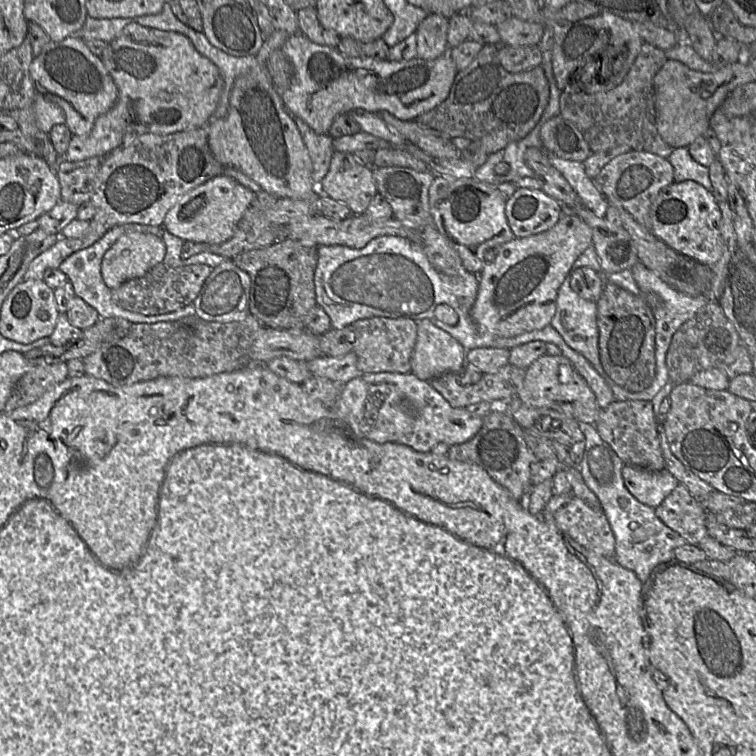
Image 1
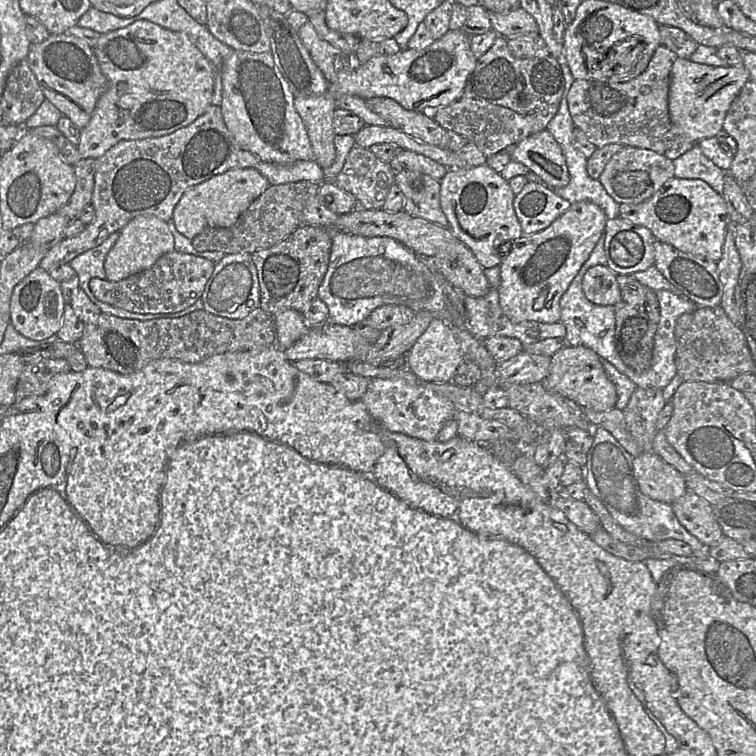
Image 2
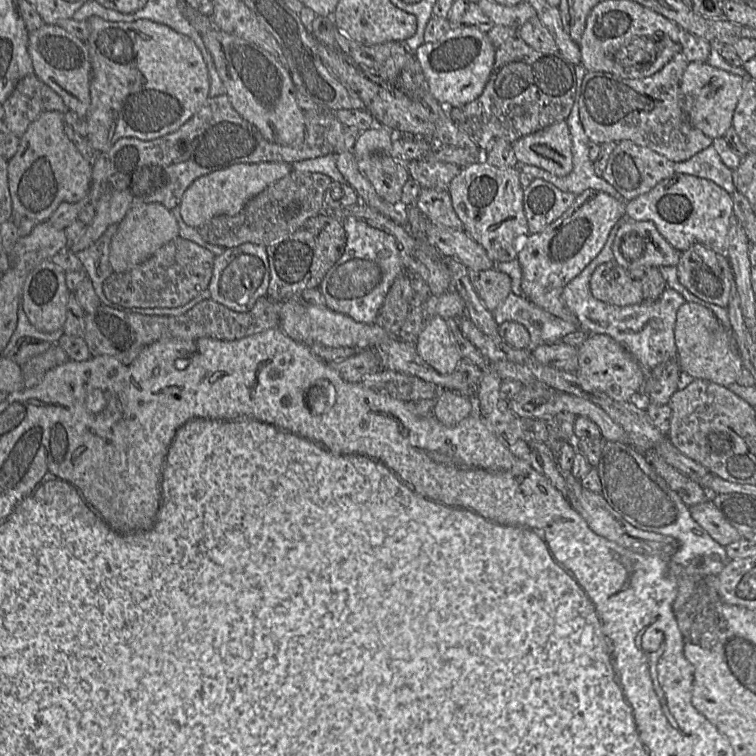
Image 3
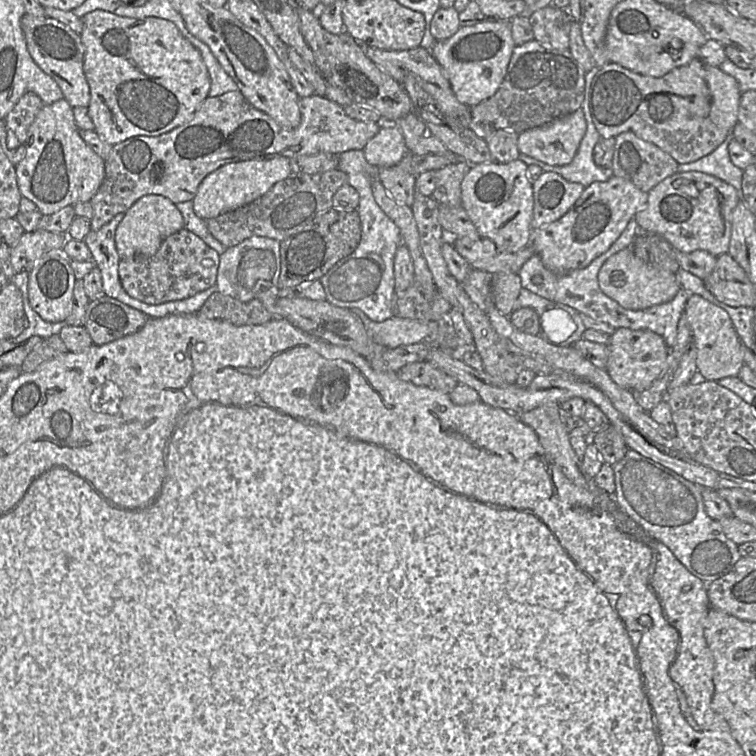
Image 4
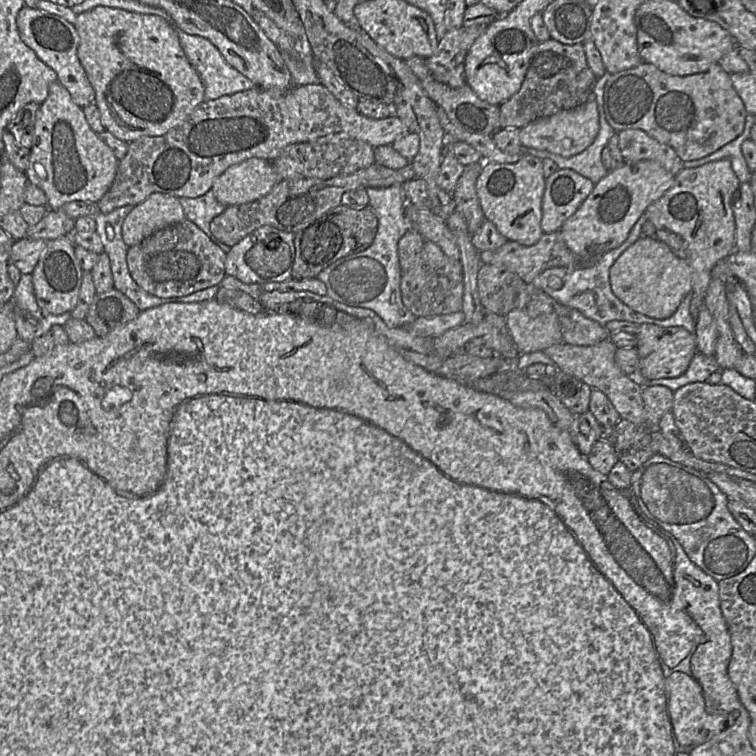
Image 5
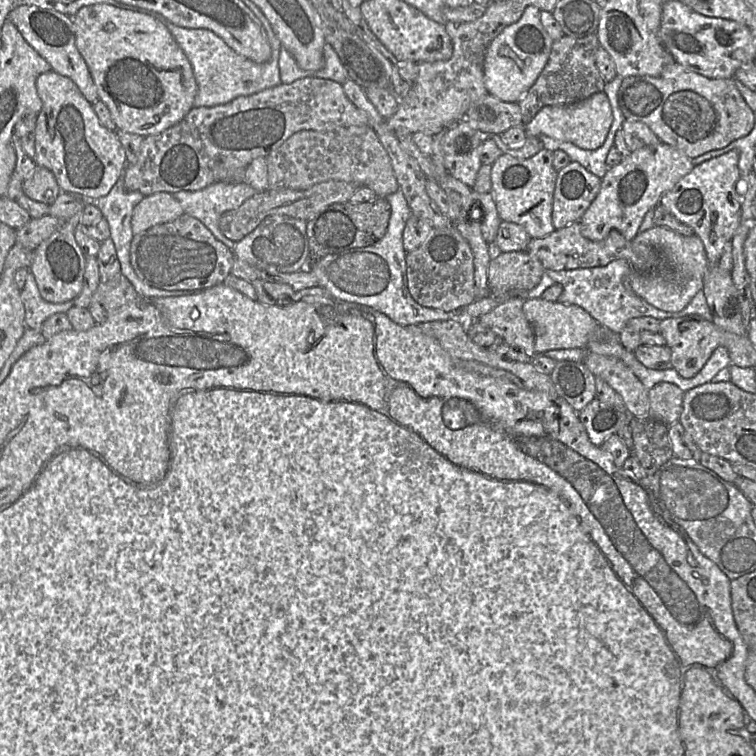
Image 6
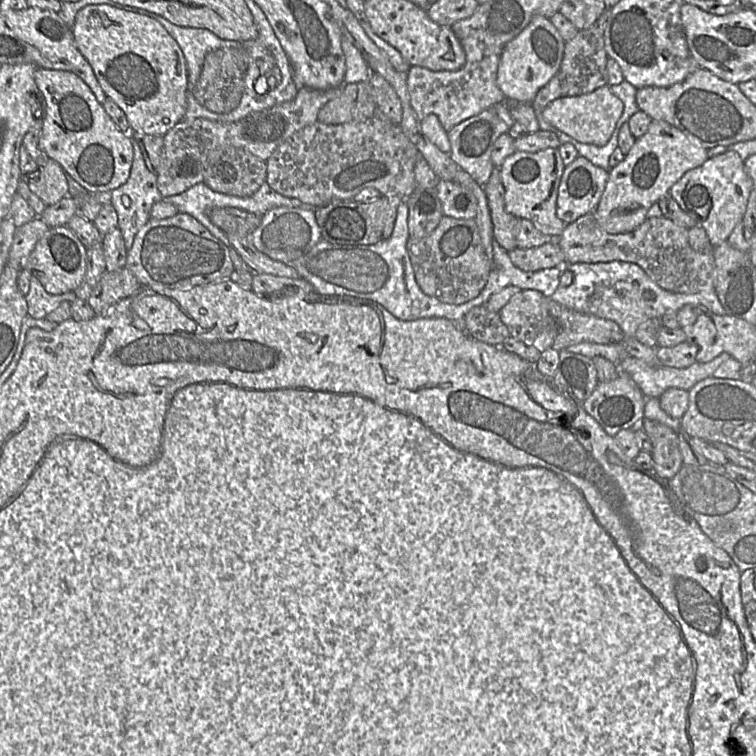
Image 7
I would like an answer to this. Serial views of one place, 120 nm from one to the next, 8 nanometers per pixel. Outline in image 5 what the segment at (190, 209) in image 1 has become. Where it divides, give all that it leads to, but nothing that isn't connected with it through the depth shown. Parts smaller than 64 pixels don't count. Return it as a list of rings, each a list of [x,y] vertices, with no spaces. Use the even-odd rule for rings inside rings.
[[[250,158],[227,168],[210,191],[220,203],[233,206],[264,197],[279,182],[271,161]]]

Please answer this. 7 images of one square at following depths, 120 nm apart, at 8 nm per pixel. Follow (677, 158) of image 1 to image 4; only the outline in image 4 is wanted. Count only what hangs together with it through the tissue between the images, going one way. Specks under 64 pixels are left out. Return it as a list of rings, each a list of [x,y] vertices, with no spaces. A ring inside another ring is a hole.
[[[731,134],[710,154],[697,161],[678,165],[678,172],[698,171],[715,176],[732,185],[741,195],[743,170],[735,166],[729,156],[728,146],[733,140]]]

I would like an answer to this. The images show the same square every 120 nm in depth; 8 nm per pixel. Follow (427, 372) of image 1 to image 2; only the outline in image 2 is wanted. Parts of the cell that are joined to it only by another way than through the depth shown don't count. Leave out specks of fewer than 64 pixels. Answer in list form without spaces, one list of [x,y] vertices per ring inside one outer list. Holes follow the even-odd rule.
[[[440,318],[434,319],[406,355],[406,366],[424,382],[452,381],[465,355],[451,327]]]

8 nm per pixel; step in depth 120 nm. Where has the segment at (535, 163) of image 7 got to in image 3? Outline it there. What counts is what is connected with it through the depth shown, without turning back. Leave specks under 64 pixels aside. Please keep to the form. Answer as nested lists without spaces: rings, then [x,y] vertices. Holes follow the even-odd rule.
[[[478,161],[461,169],[451,181],[448,192],[453,208],[464,225],[464,231],[484,247],[491,260],[504,263],[517,258],[520,244],[530,234],[523,206],[524,188],[520,183],[520,170],[515,167],[500,169],[485,161]]]

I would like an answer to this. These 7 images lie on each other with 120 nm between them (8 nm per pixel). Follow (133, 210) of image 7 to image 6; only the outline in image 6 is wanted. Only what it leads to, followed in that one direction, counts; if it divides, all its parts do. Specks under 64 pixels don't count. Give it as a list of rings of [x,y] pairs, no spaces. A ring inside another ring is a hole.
[[[121,176],[121,178],[119,178],[119,180],[116,182],[111,191],[106,196],[97,199],[94,202],[90,202],[101,210],[103,218],[105,218],[109,224],[110,238],[113,240],[115,245],[117,257],[121,266],[121,274],[131,282],[131,284],[133,285],[137,294],[140,297],[176,297],[196,292],[196,291],[183,291],[183,290],[168,291],[151,287],[145,284],[143,281],[141,281],[135,274],[130,262],[130,244],[132,238],[134,237],[131,228],[131,218],[134,207],[144,197],[145,196],[139,191],[127,191],[124,186],[123,177]]]

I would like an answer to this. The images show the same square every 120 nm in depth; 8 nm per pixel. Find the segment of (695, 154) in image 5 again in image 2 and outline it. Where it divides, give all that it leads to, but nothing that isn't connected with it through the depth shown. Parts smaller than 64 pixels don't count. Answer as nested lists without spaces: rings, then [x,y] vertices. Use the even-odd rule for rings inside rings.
[[[660,45],[646,70],[628,82],[575,80],[567,94],[568,109],[575,127],[579,128],[597,148],[609,144],[623,144],[655,151],[672,161],[683,155],[697,143],[679,134],[670,120],[670,73],[677,58],[673,51]]]

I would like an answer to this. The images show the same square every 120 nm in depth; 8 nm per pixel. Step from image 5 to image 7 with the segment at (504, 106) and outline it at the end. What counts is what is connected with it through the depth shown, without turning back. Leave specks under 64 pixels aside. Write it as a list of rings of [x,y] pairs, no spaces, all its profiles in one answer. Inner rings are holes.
[[[605,10],[596,22],[588,29],[581,30],[577,35],[566,42],[561,67],[557,74],[536,94],[531,105],[539,120],[542,110],[551,102],[563,97],[573,97],[588,94],[608,85],[607,60],[605,50],[604,31],[609,11]]]

